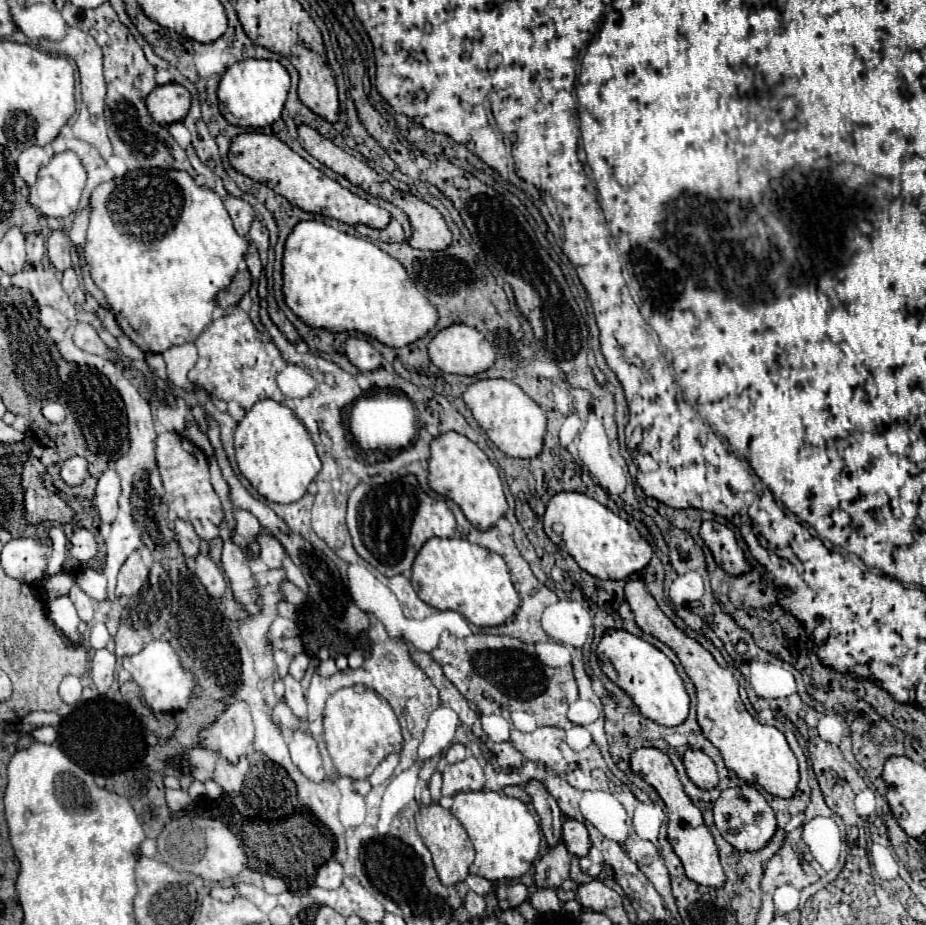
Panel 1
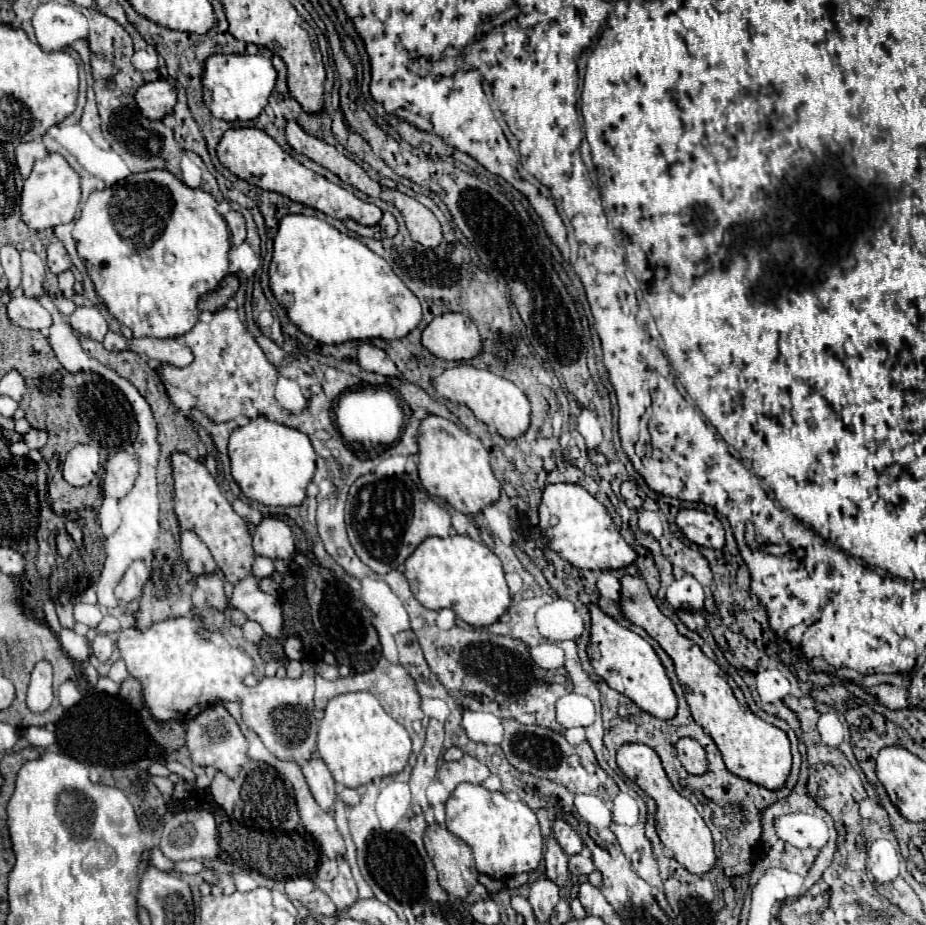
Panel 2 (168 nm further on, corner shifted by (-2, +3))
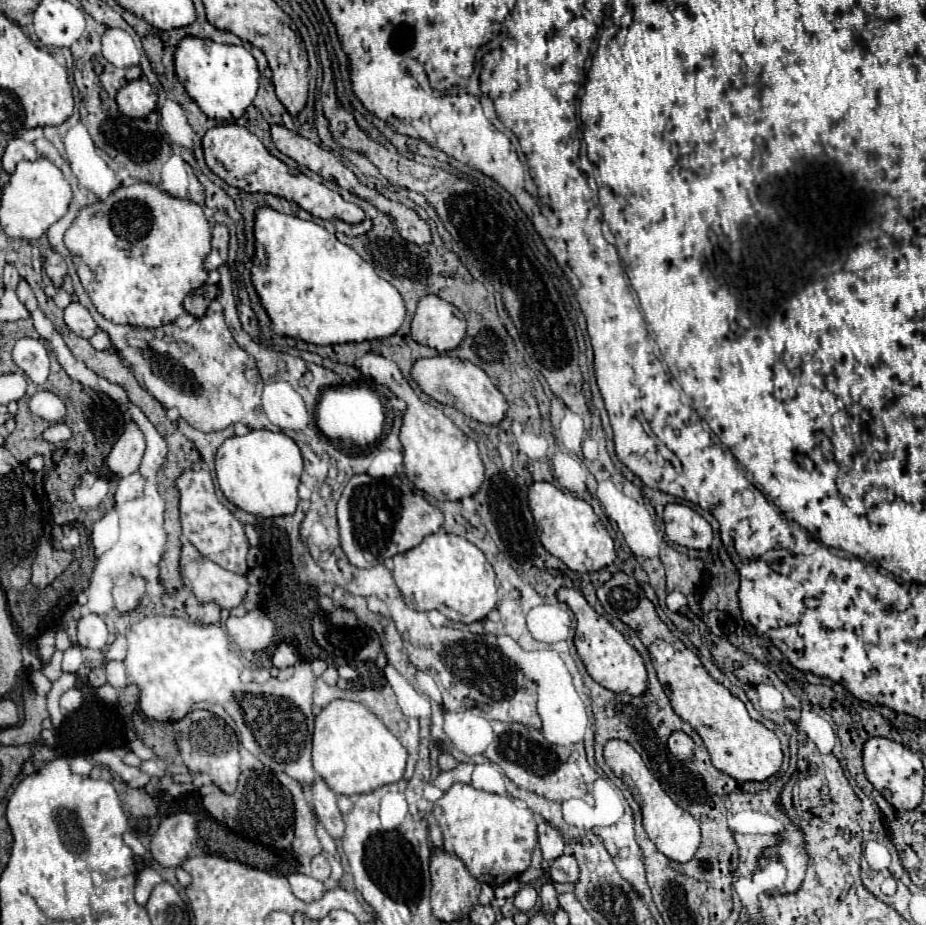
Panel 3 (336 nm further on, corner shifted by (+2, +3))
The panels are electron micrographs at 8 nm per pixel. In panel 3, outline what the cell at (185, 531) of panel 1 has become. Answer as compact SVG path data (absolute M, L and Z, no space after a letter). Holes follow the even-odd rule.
M183 540L183 548L181 548L181 578L183 578L183 586L193 592L193 596L199 600L199 602L215 602L219 604L221 608L235 608L241 604L247 588L249 588L249 582L245 580L245 576L239 576L239 574L233 574L225 568L221 568L219 564L215 564L213 560L201 556L197 552L197 548Z

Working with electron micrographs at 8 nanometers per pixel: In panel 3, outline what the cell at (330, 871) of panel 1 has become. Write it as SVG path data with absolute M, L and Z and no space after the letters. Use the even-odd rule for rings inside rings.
M317 854L313 860L311 860L311 876L321 880L321 882L329 882L329 876L331 876L331 866L327 862L327 858L323 854Z

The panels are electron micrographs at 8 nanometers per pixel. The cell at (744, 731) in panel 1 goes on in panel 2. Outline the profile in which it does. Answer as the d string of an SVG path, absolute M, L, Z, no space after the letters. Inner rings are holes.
M621 578L621 610L627 620L645 628L647 634L657 640L659 646L673 658L675 672L681 686L685 688L685 698L691 708L693 720L715 740L717 748L723 754L727 770L767 790L783 788L791 774L791 748L787 734L777 726L767 724L749 710L745 696L735 680L725 674L711 658L707 658L693 640L677 632L677 626L657 608L643 578Z

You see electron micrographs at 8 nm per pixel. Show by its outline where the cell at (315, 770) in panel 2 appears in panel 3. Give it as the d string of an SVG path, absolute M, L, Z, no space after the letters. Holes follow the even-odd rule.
M319 778L313 782L313 786L309 790L311 790L311 796L313 796L313 808L315 808L317 818L321 820L321 824L325 826L325 830L331 834L331 838L341 840L343 832L345 832L345 824L343 824L341 812L337 808L335 794Z

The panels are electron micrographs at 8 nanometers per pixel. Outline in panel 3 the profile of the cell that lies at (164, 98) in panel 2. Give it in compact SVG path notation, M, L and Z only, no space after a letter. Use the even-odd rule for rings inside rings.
M137 78L121 86L115 100L121 114L131 118L145 118L155 110L157 90L145 78Z

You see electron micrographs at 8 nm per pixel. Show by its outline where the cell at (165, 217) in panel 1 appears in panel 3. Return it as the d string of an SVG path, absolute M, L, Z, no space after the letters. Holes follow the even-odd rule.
M129 182L119 186L107 200L83 208L65 234L65 246L73 254L85 292L105 320L157 328L183 316L183 298L205 284L207 270L203 268L203 260L211 252L211 226L203 208L195 202L173 198L147 182Z

